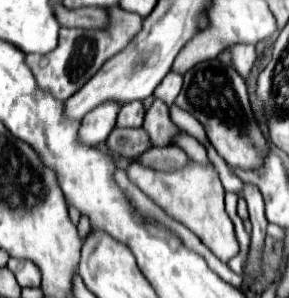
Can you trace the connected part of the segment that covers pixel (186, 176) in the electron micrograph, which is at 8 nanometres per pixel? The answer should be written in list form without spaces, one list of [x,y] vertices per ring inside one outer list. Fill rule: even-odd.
[[[132,162],[126,168],[126,176],[146,196],[150,196],[168,216],[190,228],[212,250],[216,258],[228,262],[238,254],[238,240],[234,236],[234,226],[224,210],[224,190],[212,164],[200,166],[198,162],[192,162],[176,172],[158,172]]]

